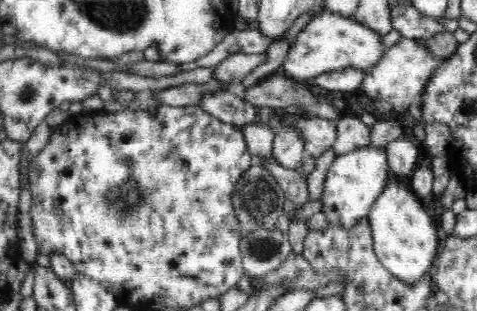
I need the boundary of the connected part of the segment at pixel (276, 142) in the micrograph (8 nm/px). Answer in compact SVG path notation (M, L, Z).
M279 126L274 133L272 157L284 168L298 169L305 153L304 141L298 129Z

